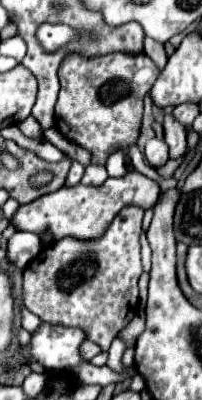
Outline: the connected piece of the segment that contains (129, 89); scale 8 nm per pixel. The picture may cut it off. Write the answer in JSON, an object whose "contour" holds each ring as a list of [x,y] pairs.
{"contour":[[[111,52],[111,54],[95,56],[95,58],[87,58],[87,56],[79,56],[79,54],[67,56],[65,62],[59,66],[61,90],[59,90],[59,100],[57,100],[57,130],[69,142],[91,152],[91,164],[105,166],[107,158],[113,152],[117,152],[117,150],[127,152],[127,148],[137,144],[141,126],[143,126],[143,98],[151,90],[157,76],[159,76],[159,70],[153,64],[153,60],[147,58],[147,54]]]}

